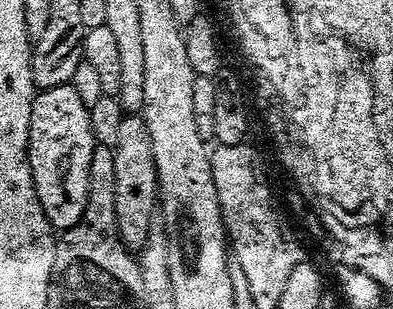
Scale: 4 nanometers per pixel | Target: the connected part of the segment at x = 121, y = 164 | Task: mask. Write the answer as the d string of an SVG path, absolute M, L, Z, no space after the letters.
M126 114L119 122L119 135L112 144L115 162L115 222L119 238L130 250L139 250L147 242L151 222L159 208L157 171L151 154L145 118L140 114Z

